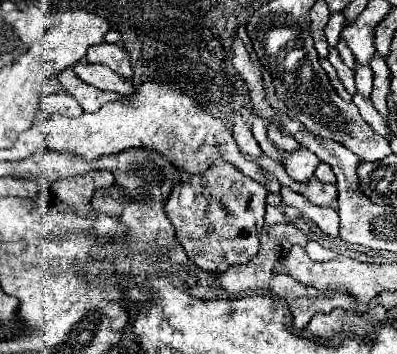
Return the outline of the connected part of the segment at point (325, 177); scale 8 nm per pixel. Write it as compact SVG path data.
M323 162L317 166L315 176L317 176L321 182L329 182L329 184L335 184L335 182L337 182L337 178L335 178L333 170L331 170L327 164L323 164Z

